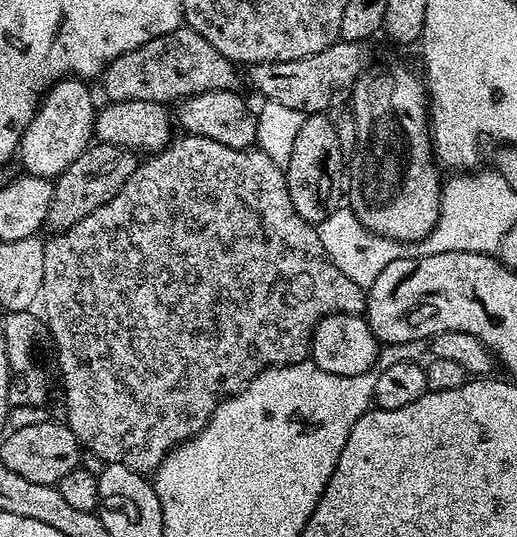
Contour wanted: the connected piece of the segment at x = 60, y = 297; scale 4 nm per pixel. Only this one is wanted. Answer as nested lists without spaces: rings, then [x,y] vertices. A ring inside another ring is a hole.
[[[195,135],[181,136],[181,141],[173,140],[171,144],[165,146],[164,149],[155,155],[149,156],[149,161],[141,160],[132,175],[125,181],[125,185],[108,203],[102,204],[96,211],[91,211],[90,215],[86,215],[80,222],[75,223],[64,232],[57,232],[55,235],[49,236],[44,241],[44,250],[46,251],[46,260],[44,261],[42,274],[42,291],[40,292],[39,304],[44,305],[44,317],[48,320],[48,333],[52,336],[52,345],[56,348],[56,365],[60,368],[58,373],[59,384],[62,385],[68,381],[68,390],[62,393],[62,409],[66,413],[72,409],[72,421],[67,424],[72,429],[81,446],[87,452],[97,456],[98,459],[107,464],[122,463],[126,467],[130,467],[136,473],[145,475],[151,474],[160,465],[160,462],[172,452],[178,445],[184,444],[192,437],[197,437],[200,432],[208,426],[208,421],[212,418],[212,413],[216,409],[218,399],[232,396],[238,393],[253,381],[263,369],[275,367],[278,365],[297,365],[299,361],[305,360],[306,350],[309,348],[312,340],[312,332],[314,327],[323,319],[335,313],[345,313],[346,315],[361,315],[368,308],[368,298],[366,296],[365,286],[354,283],[354,279],[347,277],[342,270],[334,267],[334,263],[324,252],[322,243],[320,242],[319,232],[311,224],[305,222],[299,217],[298,211],[292,206],[291,197],[288,194],[288,187],[285,181],[285,170],[274,164],[265,155],[259,147],[251,149],[235,149],[234,147],[226,147],[226,143],[214,143],[214,139],[206,139],[205,137],[197,137]]]

